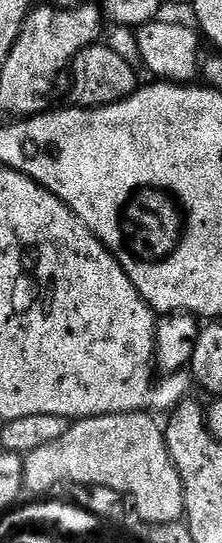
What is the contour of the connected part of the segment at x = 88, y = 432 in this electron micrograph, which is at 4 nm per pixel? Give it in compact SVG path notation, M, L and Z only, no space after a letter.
M142 411L74 420L67 435L55 439L55 443L47 443L47 447L39 447L39 451L24 454L25 489L43 495L49 490L49 481L97 481L97 485L113 485L113 489L129 489L129 493L137 493L137 501L145 505L145 517L153 517L156 525L181 521L185 516L181 476L169 454L164 428L149 417L152 416Z

